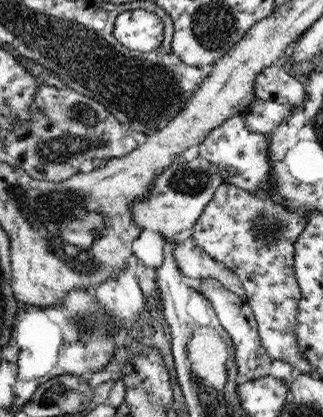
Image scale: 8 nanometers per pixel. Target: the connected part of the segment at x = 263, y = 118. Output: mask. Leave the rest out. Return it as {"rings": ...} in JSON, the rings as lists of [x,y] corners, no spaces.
{"rings":[[[255,98],[243,115],[245,125],[254,132],[268,135],[290,115],[292,108],[274,101]]]}

